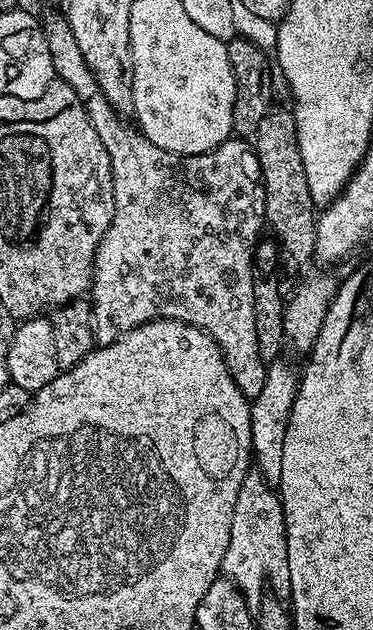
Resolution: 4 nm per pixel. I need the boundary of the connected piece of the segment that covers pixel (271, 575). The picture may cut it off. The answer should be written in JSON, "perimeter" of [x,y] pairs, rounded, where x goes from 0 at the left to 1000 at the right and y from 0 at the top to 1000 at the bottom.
{"perimeter":[[[668,744],[649,763],[649,776],[638,776],[627,822],[617,827],[617,865],[606,865],[606,884],[595,884],[590,905],[654,943],[676,967],[694,965],[718,919],[743,919],[751,929],[772,924],[761,803],[751,798],[743,775],[694,746]]]}

